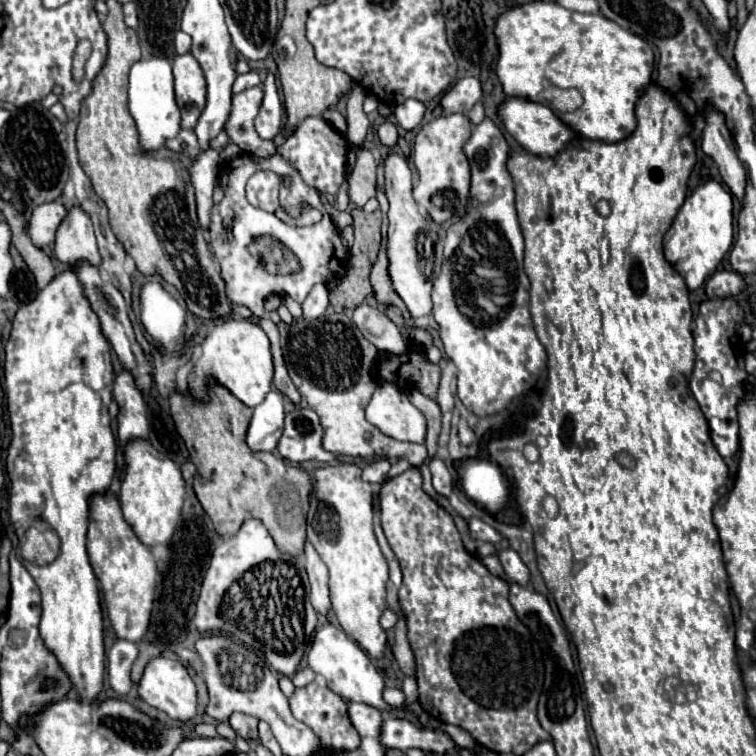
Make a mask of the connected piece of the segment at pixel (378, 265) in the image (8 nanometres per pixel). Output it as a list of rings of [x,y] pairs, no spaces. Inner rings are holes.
[[[381,245],[381,249],[379,249],[377,261],[375,261],[373,267],[371,267],[369,279],[371,279],[371,285],[373,285],[373,293],[375,293],[377,303],[399,307],[401,315],[403,315],[405,321],[407,321],[407,327],[411,327],[407,307],[405,307],[405,303],[401,301],[401,297],[399,297],[399,295],[393,291],[393,287],[391,287],[391,279],[389,279],[389,273],[387,273],[387,255],[385,255],[385,247],[383,247],[383,245]]]

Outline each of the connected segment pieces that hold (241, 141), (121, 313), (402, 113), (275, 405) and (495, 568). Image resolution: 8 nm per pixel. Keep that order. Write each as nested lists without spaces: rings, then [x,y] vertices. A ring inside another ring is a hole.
[[[251,87],[233,95],[233,109],[225,123],[225,133],[229,135],[231,143],[239,145],[243,153],[269,157],[275,153],[273,141],[263,143],[263,139],[259,139],[259,135],[253,129],[253,119],[259,113],[261,99],[263,99],[261,87]]]
[[[85,261],[79,263],[79,267],[77,267],[77,277],[79,277],[79,281],[83,283],[85,295],[87,295],[87,299],[91,301],[91,307],[93,307],[93,311],[97,313],[97,317],[99,317],[99,321],[101,321],[103,335],[109,339],[109,343],[111,343],[113,351],[117,353],[121,365],[123,365],[125,369],[129,369],[129,371],[135,375],[137,387],[139,387],[141,391],[149,391],[149,387],[151,387],[151,363],[149,363],[149,359],[143,355],[141,347],[139,347],[137,341],[135,341],[133,327],[131,327],[131,321],[129,321],[127,303],[125,303],[121,291],[119,291],[113,283],[109,283],[109,281],[105,281],[105,279],[101,277],[99,267],[93,267],[91,263],[85,263]]]
[[[407,99],[405,103],[397,105],[394,110],[398,126],[407,129],[407,131],[415,129],[421,123],[423,113],[425,113],[425,105],[417,99]]]
[[[271,391],[261,405],[253,409],[247,431],[247,445],[253,451],[275,451],[277,439],[283,433],[283,395]]]
[[[487,555],[487,557],[479,557],[479,559],[481,559],[481,563],[483,563],[493,575],[505,579],[505,571],[503,571],[503,567],[501,567],[501,563],[499,563],[499,559],[497,559],[495,555]]]

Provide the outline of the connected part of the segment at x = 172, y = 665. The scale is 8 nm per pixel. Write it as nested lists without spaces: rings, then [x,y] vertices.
[[[155,657],[147,663],[143,677],[139,681],[139,697],[143,701],[147,701],[151,707],[165,711],[171,719],[177,719],[177,721],[189,721],[197,713],[195,683],[193,683],[191,675],[187,673],[187,669],[175,659]]]

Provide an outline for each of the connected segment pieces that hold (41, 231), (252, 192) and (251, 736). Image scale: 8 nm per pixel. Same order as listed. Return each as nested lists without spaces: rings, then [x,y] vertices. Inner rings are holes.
[[[61,201],[37,205],[31,213],[31,219],[29,219],[31,241],[41,249],[51,245],[55,241],[55,231],[65,215],[67,215],[67,209]]]
[[[257,171],[247,183],[247,199],[251,205],[263,211],[275,211],[279,207],[279,177],[273,171]]]
[[[233,713],[229,723],[235,729],[235,733],[241,735],[243,739],[247,739],[247,741],[257,741],[259,739],[259,735],[257,735],[257,723],[259,721],[255,717],[249,717],[245,713]]]

